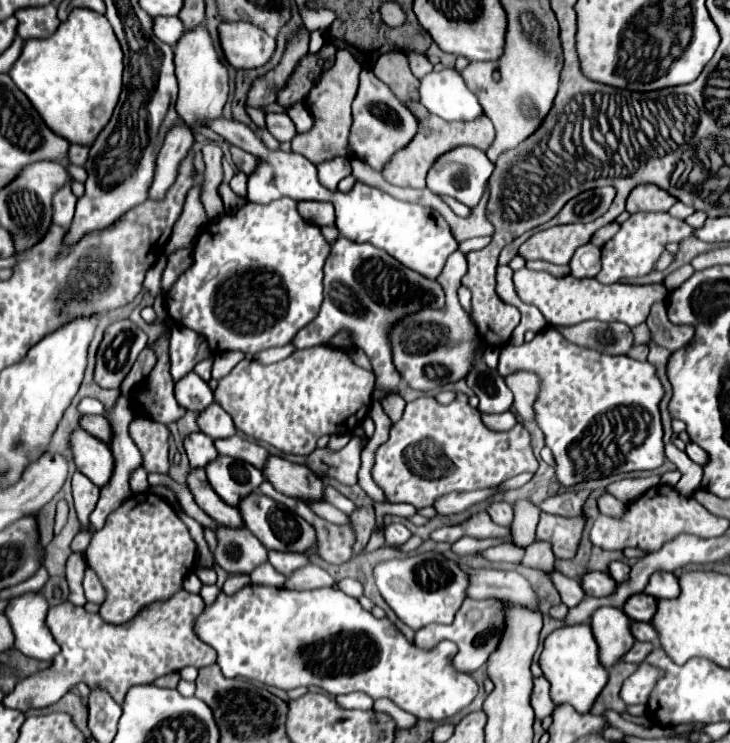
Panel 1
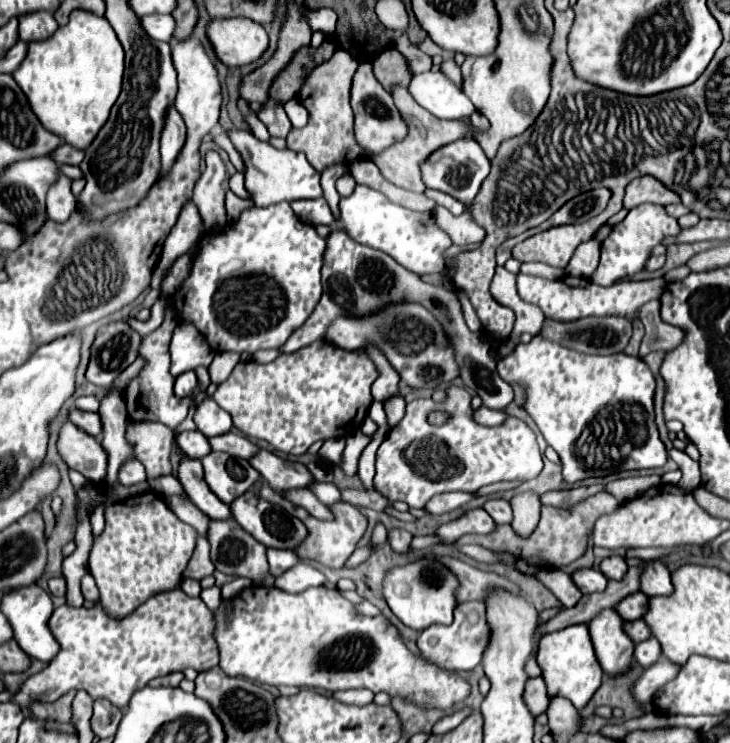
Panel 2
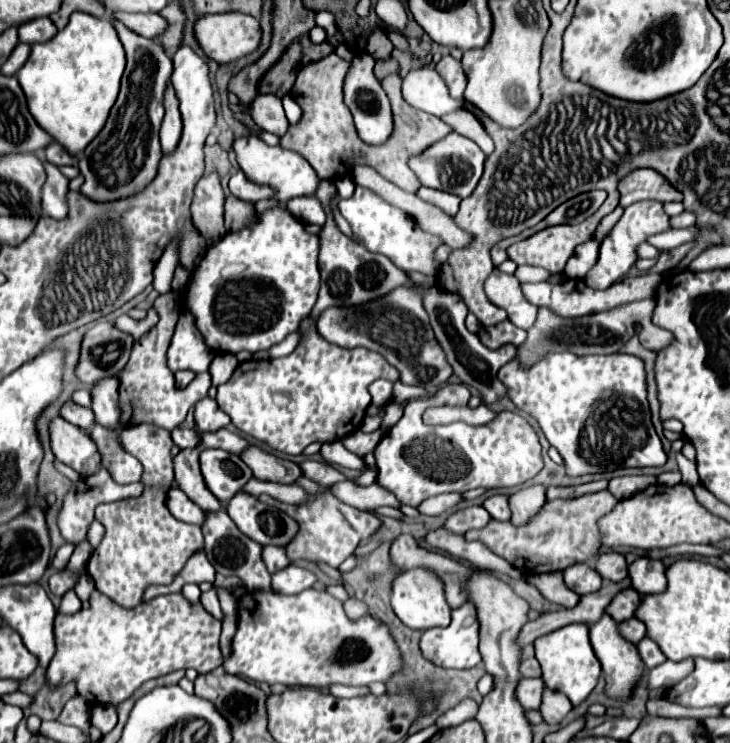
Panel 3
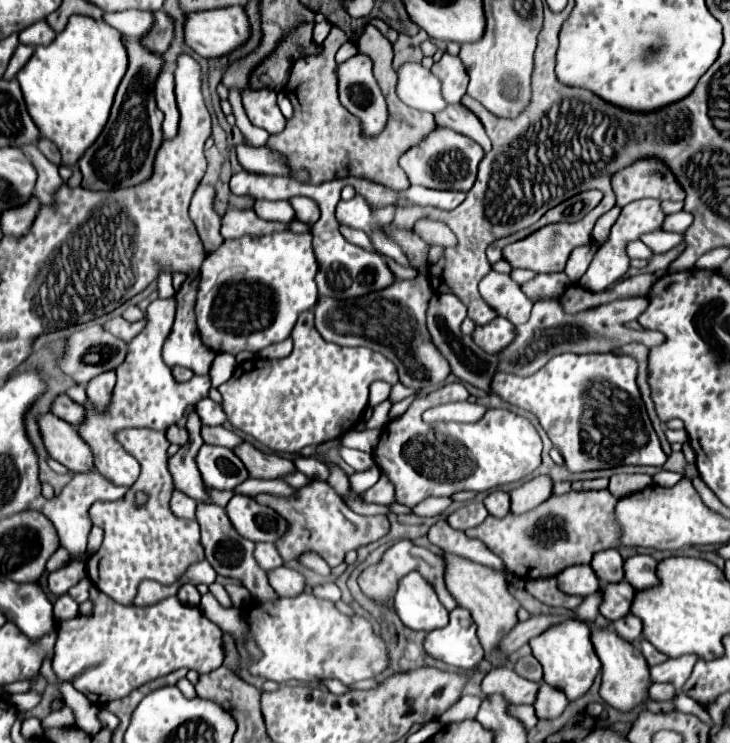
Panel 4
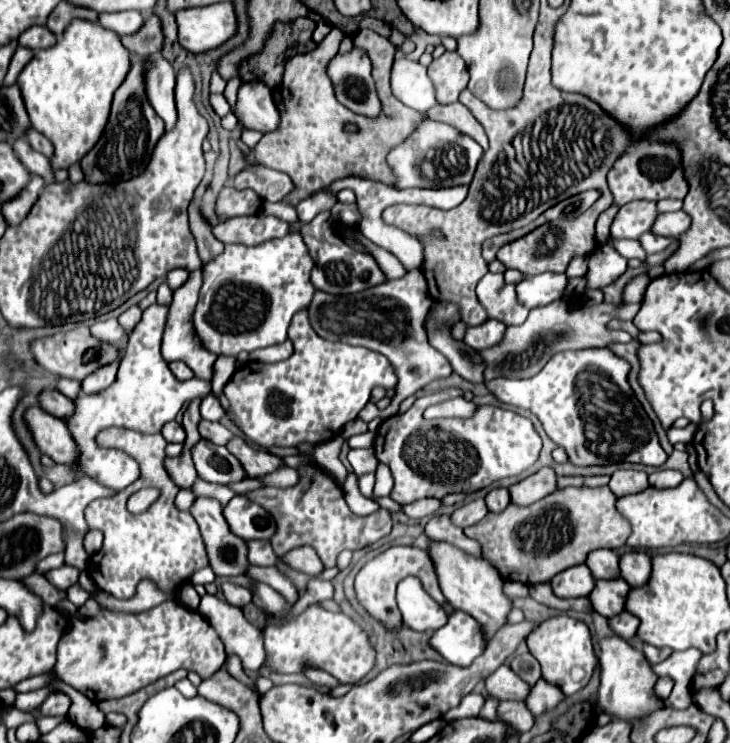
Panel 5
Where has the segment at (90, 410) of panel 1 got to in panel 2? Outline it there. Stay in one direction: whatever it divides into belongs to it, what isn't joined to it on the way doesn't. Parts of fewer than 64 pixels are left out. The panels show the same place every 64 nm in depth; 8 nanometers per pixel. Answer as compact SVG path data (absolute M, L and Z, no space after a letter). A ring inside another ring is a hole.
M82 396L82 398L76 398L76 408L84 412L98 412L100 400L96 400L94 396Z

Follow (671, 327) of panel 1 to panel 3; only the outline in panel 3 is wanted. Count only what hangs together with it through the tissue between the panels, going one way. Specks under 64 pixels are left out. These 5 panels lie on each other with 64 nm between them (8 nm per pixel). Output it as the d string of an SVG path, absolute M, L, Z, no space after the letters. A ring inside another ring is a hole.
M644 320L640 322L642 324L642 332L640 332L640 342L644 348L648 350L662 350L666 346L672 344L674 340L674 334L670 330L664 330L664 328L658 328L652 320Z

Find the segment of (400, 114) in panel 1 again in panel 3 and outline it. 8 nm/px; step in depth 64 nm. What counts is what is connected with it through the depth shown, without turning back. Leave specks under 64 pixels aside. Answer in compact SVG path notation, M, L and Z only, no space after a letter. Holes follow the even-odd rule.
M368 54L354 56L352 68L350 68L346 82L344 82L344 102L354 116L354 124L356 124L360 140L366 144L378 146L378 144L384 144L394 134L394 114L390 108L390 100L372 70L374 70L372 56L368 56Z

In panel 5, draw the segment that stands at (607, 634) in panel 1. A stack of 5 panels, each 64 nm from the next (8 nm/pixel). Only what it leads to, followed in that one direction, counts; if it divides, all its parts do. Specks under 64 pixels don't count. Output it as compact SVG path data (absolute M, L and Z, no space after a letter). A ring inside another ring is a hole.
M608 636L598 640L598 660L600 660L600 690L598 690L598 704L602 710L608 714L622 718L622 720L636 720L642 718L658 708L662 708L662 702L654 696L654 684L656 684L656 674L652 672L648 660L640 650L630 646L624 638L620 636Z

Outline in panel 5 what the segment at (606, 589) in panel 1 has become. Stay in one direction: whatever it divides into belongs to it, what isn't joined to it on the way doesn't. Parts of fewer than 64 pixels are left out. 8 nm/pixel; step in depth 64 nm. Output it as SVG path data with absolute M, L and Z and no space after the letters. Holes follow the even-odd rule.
M578 564L574 568L568 568L566 572L560 572L554 576L552 588L554 594L560 598L578 598L578 596L590 596L590 592L596 586L596 580L586 564Z

